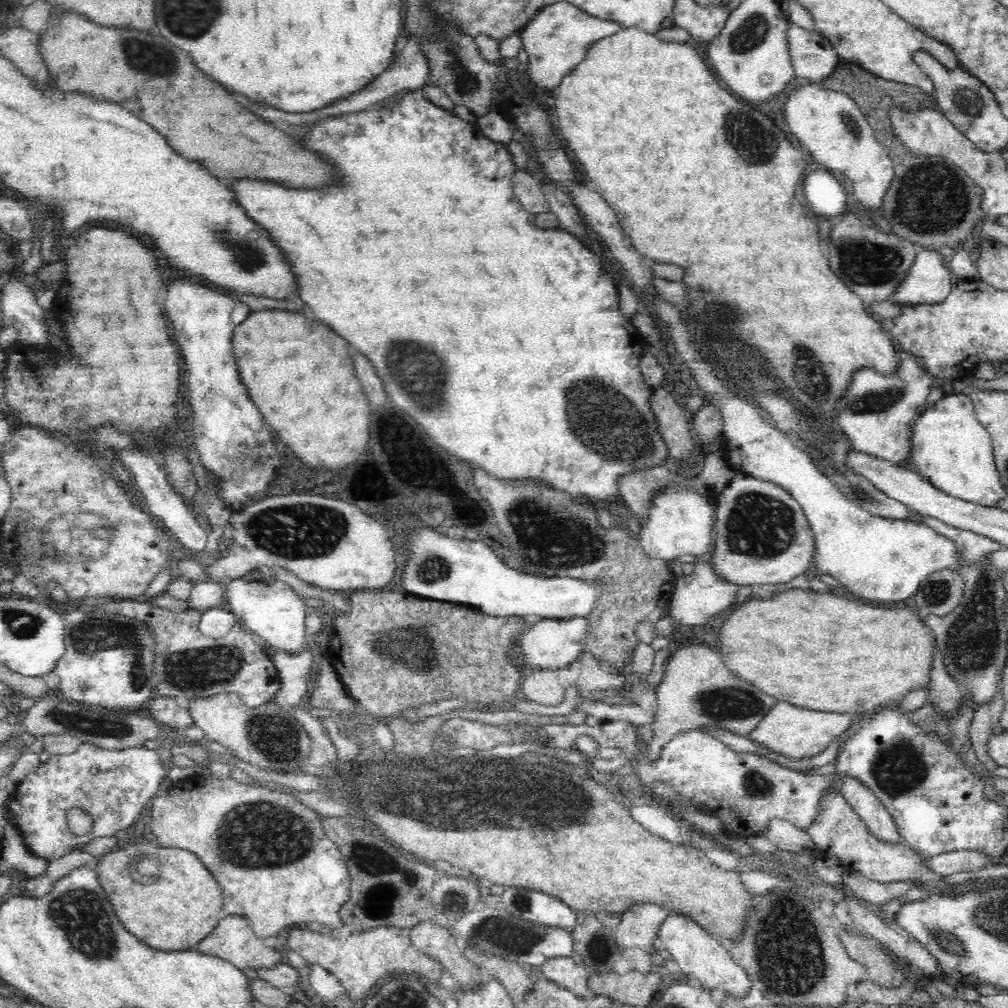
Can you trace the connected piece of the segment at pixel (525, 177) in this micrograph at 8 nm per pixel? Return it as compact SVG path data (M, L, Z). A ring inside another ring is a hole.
M524 169L513 174L513 193L521 203L521 207L533 217L536 214L551 212L549 203L542 189L543 182L536 180Z

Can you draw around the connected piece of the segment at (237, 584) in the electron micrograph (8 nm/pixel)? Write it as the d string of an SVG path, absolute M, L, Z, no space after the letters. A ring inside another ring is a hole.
M252 572L232 579L225 587L224 606L235 614L244 629L256 632L268 646L296 654L304 649L304 644L309 639L306 620L309 611L312 611L302 598L277 577L266 580Z

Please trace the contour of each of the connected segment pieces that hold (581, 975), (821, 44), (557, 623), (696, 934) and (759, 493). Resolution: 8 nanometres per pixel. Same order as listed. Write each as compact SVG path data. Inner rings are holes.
M572 957L550 958L541 964L541 975L558 986L571 990L583 997L588 990L589 973L583 963L576 963Z
M790 23L787 39L796 78L802 76L810 82L822 82L840 62L832 43L815 30L808 31Z
M587 617L584 618L542 618L538 624L529 624L528 630L518 638L517 647L524 654L524 664L521 670L552 670L564 668L572 664L580 652L584 650L585 639L587 636Z
M677 913L668 914L658 930L657 938L666 956L676 960L680 974L686 974L695 985L704 989L723 988L727 994L738 997L743 997L750 990L751 980L740 964L734 962L729 946L716 940L694 919Z
M737 471L730 483L716 497L716 532L714 554L710 558L715 573L724 581L738 586L784 584L800 574L812 573L815 540L805 512L798 501L782 486Z

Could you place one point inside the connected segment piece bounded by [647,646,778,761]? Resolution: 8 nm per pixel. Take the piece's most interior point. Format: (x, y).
(697, 690)

